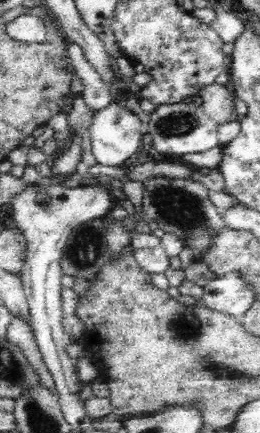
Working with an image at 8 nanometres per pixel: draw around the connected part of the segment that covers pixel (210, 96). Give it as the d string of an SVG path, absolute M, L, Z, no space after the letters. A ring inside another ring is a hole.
M212 84L205 85L199 89L199 95L203 99L203 111L217 125L221 125L235 119L235 93L227 84Z

